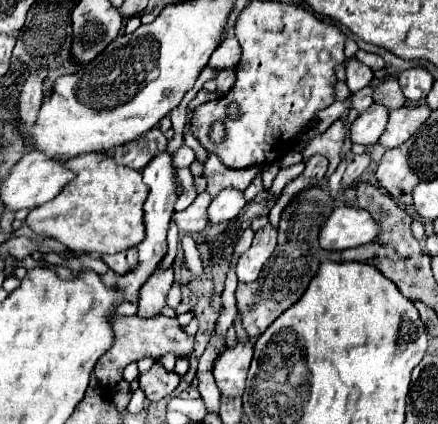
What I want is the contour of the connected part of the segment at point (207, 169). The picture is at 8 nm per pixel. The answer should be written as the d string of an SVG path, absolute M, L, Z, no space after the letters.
M208 152L208 158L204 162L204 174L202 174L206 178L206 192L214 198L214 196L218 196L218 192L222 188L228 188L234 184L250 184L258 170L260 170L260 166L248 168L248 170L226 168L216 154Z

